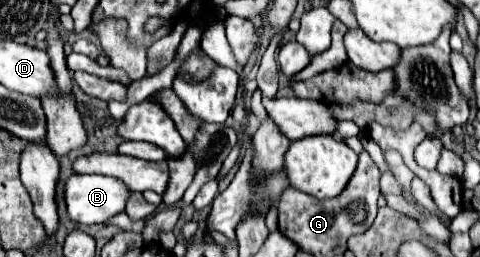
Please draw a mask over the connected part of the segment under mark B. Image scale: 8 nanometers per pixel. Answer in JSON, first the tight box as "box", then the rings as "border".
{"box":[65,175,129,225],"border":[[[71,175],[65,181],[65,205],[71,221],[79,225],[95,225],[105,223],[105,219],[113,217],[117,211],[125,209],[125,201],[129,197],[129,189],[115,177],[105,175]]]}

